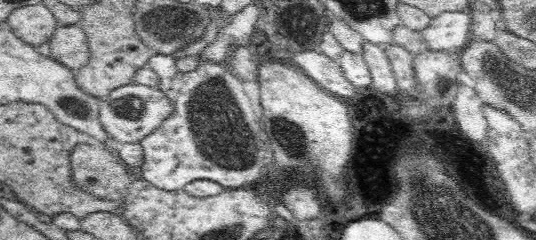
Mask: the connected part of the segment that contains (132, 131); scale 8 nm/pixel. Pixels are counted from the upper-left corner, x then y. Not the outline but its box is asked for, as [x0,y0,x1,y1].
[99,80,175,144]

